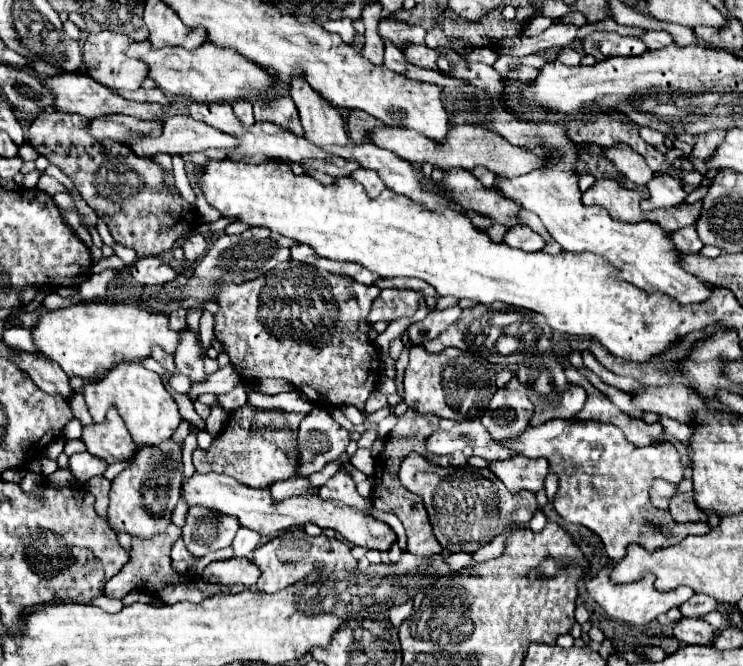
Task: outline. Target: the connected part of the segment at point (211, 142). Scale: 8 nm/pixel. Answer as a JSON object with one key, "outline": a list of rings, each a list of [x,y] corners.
{"outline":[[[172,116],[162,124],[162,132],[160,136],[142,136],[142,134],[130,134],[130,142],[128,148],[140,156],[140,158],[152,158],[158,152],[164,154],[194,154],[194,152],[202,152],[208,148],[224,148],[224,150],[234,150],[238,146],[238,140],[234,140],[232,136],[226,136],[224,132],[218,132],[216,128],[210,128],[208,124],[202,124],[198,120],[194,120],[192,116]]]}

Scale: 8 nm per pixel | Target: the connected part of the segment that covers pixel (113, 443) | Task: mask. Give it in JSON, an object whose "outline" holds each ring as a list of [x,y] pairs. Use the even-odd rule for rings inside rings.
{"outline":[[[108,412],[102,424],[84,426],[82,442],[88,446],[88,452],[106,464],[130,460],[138,446],[132,442],[130,432],[118,412]]]}

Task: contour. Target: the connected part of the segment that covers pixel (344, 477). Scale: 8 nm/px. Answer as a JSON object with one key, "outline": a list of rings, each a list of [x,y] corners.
{"outline":[[[336,472],[318,492],[320,498],[328,498],[328,500],[336,500],[336,502],[344,502],[360,512],[370,514],[370,498],[364,498],[358,494],[356,484],[352,482],[352,478],[344,472]]]}

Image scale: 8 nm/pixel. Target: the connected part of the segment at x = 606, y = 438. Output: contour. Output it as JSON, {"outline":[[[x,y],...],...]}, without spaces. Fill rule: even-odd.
{"outline":[[[550,420],[542,426],[528,428],[518,436],[518,440],[510,440],[506,444],[508,448],[516,450],[522,456],[528,458],[546,458],[550,464],[550,472],[558,476],[558,492],[554,496],[554,508],[556,512],[572,524],[582,524],[590,528],[594,534],[598,534],[606,546],[606,554],[612,560],[620,560],[626,554],[626,546],[630,542],[642,544],[644,548],[666,548],[674,546],[680,540],[684,540],[688,534],[706,534],[710,532],[708,524],[694,522],[694,524],[680,524],[676,522],[670,512],[658,510],[650,502],[650,488],[654,480],[666,480],[666,482],[680,482],[684,474],[684,464],[680,460],[680,454],[672,442],[652,444],[644,448],[636,448],[618,426],[602,424],[602,422],[582,422],[582,420]]]}

